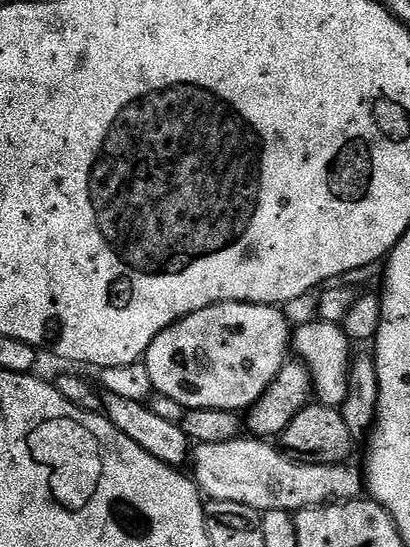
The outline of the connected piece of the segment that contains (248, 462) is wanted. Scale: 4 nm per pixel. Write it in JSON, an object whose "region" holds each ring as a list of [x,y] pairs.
{"region":[[[241,435],[226,443],[196,445],[190,453],[191,465],[191,476],[208,501],[238,503],[261,515],[279,509],[299,511],[314,509],[317,505],[354,501],[366,489],[365,474],[351,469],[351,464],[318,465],[298,461],[275,444],[251,435]]]}

